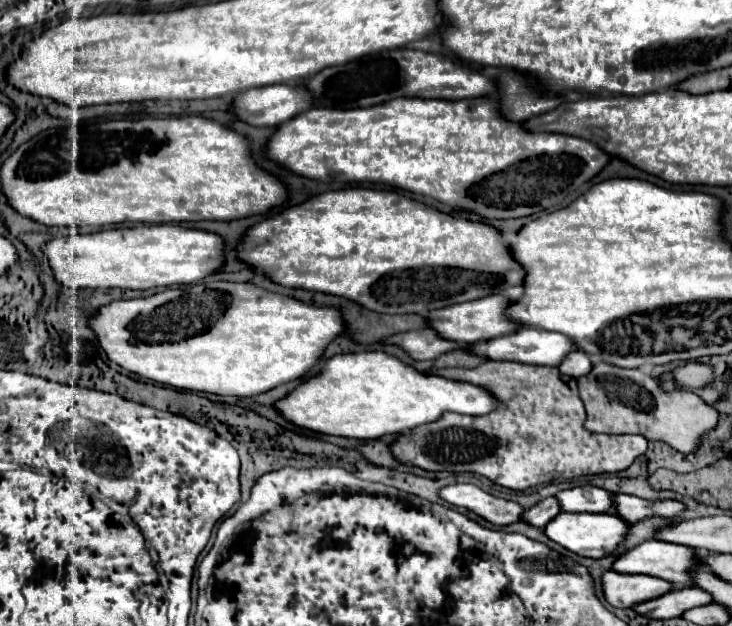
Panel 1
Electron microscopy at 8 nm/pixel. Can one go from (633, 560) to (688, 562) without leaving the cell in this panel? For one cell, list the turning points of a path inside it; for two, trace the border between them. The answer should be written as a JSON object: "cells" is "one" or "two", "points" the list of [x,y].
{"cells":"one","points":[[662,565]]}

